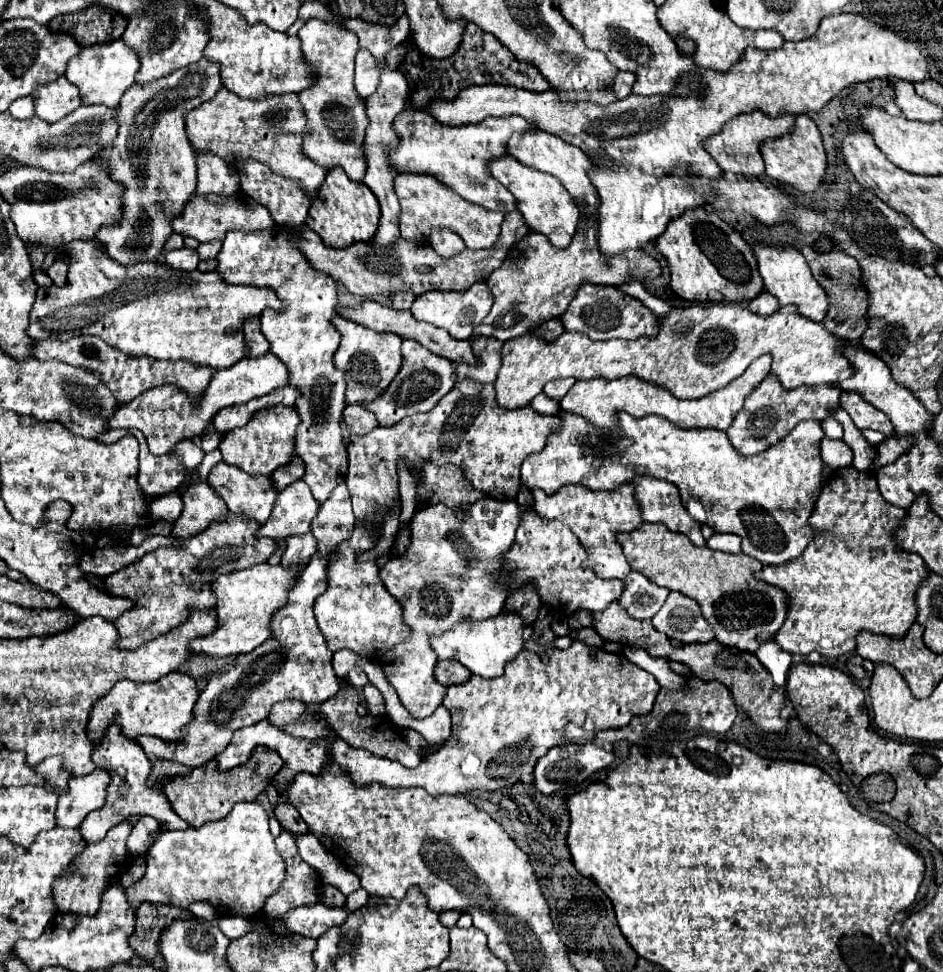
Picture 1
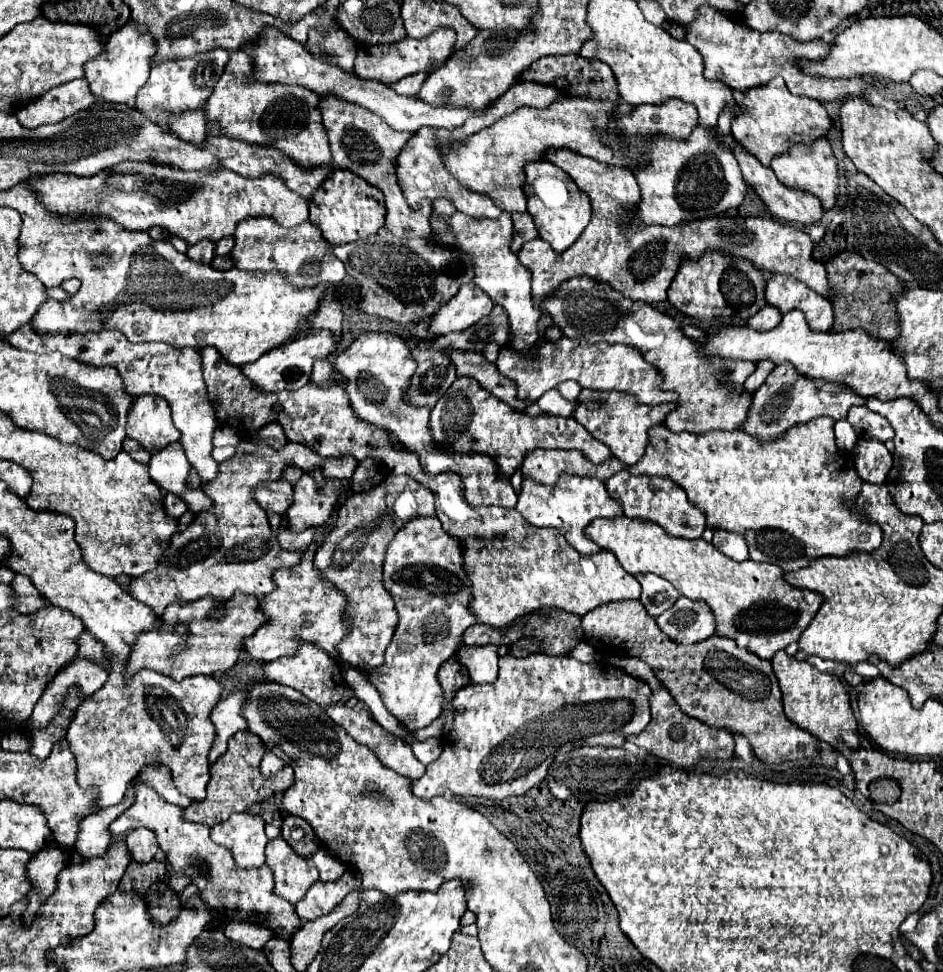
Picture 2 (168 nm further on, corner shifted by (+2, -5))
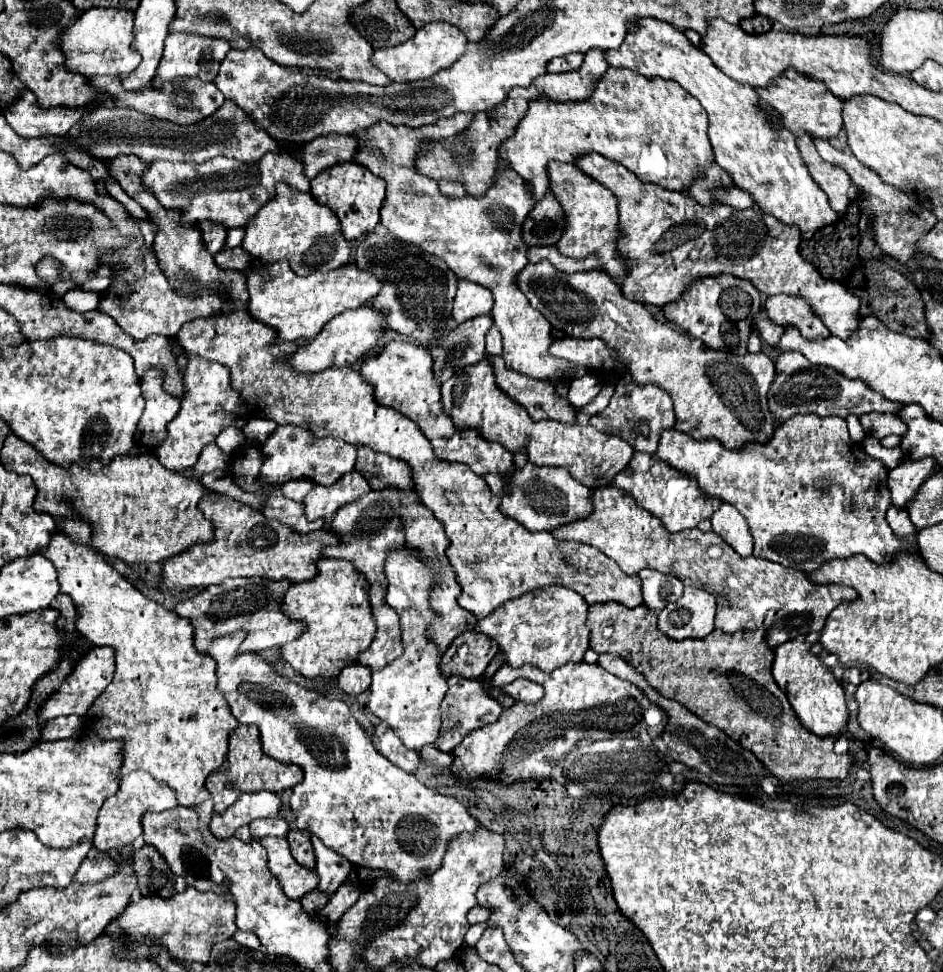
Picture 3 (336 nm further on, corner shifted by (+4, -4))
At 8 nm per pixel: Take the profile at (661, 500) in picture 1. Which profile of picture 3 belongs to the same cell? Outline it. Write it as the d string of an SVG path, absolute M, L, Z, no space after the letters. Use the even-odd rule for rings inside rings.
M637 451L633 453L629 465L613 479L611 485L627 493L633 493L635 503L647 509L649 513L657 515L663 521L665 529L671 533L697 527L699 521L709 519L723 503L717 501L715 497L709 497L707 493L701 493L701 489L697 489L697 481L693 481L693 477L689 477L687 473L681 473L679 469L671 469L671 465L667 461L661 461L657 455L637 453Z

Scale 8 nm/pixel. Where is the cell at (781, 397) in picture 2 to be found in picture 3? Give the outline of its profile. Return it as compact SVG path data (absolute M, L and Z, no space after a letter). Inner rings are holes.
M785 351L779 355L777 377L769 391L769 409L775 419L789 419L797 413L815 413L819 417L847 417L847 415L863 415L863 413L897 413L901 403L889 401L869 389L865 383L847 379L843 373L837 373L833 367L813 365L797 351Z

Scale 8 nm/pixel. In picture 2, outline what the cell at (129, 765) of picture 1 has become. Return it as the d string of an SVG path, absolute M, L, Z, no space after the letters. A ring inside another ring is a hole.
M147 784L143 786L131 786L135 790L135 802L111 824L111 834L121 836L123 832L131 832L135 828L149 828L157 834L159 848L165 850L167 862L173 870L185 870L185 874L191 878L191 882L199 888L199 894L205 904L209 904L213 910L219 910L223 916L235 920L251 920L251 912L259 912L261 916L253 922L265 924L273 930L275 936L281 936L285 940L291 940L293 932L303 924L297 914L295 906L291 906L287 900L273 894L273 874L269 866L253 868L253 870L241 870L235 868L231 852L223 846L217 846L209 838L209 826L185 822L181 818L183 808L163 802L155 790L151 790Z

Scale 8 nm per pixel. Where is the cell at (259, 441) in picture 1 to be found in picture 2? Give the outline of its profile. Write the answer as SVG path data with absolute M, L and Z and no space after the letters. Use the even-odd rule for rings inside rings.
M242 439L235 454L219 464L219 476L213 482L203 484L205 494L213 498L213 508L199 514L185 532L173 534L171 546L161 554L157 568L141 574L139 578L131 578L129 594L147 604L155 616L161 616L169 604L179 600L195 602L199 598L213 596L217 602L225 602L235 592L255 596L269 594L275 588L271 580L273 570L299 564L301 554L287 552L279 546L277 538L271 534L267 514L257 504L251 504L251 488L265 480L279 480L285 464L297 464L303 472L321 466L329 478L349 478L357 460L349 456L321 458L297 444L289 444L275 452L269 445Z

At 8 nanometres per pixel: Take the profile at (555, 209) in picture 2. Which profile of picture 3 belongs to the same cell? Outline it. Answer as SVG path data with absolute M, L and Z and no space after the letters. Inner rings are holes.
M549 163L549 181L549 187L553 189L567 217L567 229L557 243L557 249L571 259L585 259L589 255L597 255L609 277L623 279L627 275L627 267L621 261L621 253L617 249L617 241L621 237L617 197L593 177L583 175L575 163Z

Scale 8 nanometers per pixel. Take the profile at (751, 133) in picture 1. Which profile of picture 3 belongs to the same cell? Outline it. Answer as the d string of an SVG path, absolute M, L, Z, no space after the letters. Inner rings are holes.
M787 69L785 73L781 73L781 77L775 77L767 87L759 87L755 91L759 95L759 103L777 109L785 127L793 133L801 129L813 137L831 139L843 127L843 101L839 97L833 97L829 89L821 85L821 81L801 77L801 73L793 73L793 69Z

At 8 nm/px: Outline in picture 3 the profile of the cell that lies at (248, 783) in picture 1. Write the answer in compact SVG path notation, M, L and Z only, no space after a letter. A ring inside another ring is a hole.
M239 725L229 737L229 753L223 767L217 773L211 773L211 777L207 779L207 791L213 795L215 813L223 813L229 805L237 801L239 793L253 793L263 789L281 793L301 781L303 781L303 773L301 769L297 769L297 765L283 765L281 761L263 753L259 729L255 725Z

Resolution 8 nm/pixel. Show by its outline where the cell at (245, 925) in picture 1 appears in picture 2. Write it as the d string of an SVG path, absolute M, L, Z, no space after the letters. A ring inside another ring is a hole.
M231 922L223 932L229 940L243 946L253 946L257 950L261 950L273 938L271 930L267 930L261 924L251 924L251 922Z

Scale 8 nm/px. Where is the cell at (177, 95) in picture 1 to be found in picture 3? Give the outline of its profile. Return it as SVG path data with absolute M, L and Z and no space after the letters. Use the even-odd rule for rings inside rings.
M173 33L165 39L165 51L161 57L161 63L157 67L155 87L159 87L163 81L171 81L175 77L195 77L199 75L201 81L213 81L219 71L219 63L227 55L231 45L225 39L213 39L213 37L195 37L193 33Z

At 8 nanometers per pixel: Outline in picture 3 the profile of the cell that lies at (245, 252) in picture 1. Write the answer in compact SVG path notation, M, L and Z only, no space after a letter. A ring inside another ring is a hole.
M277 183L277 195L247 223L243 249L255 259L269 263L287 259L297 275L331 271L349 261L351 243L343 237L337 215L315 201L311 193L301 193L291 185Z

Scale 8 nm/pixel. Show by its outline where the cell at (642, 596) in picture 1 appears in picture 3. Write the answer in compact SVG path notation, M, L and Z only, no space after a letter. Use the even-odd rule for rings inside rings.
M643 569L639 577L643 581L643 599L649 609L667 607L667 603L673 601L673 587L675 587L675 601L683 595L683 583L677 577L653 569Z

